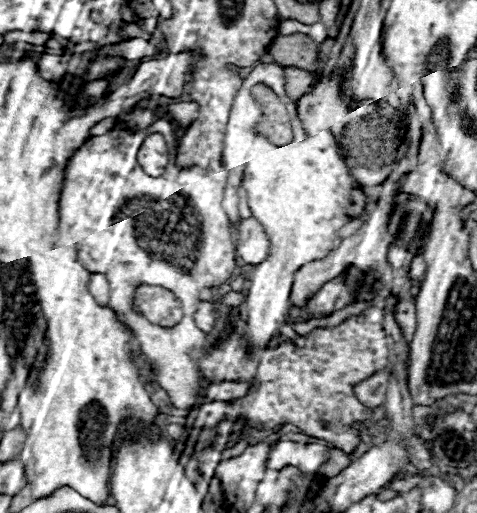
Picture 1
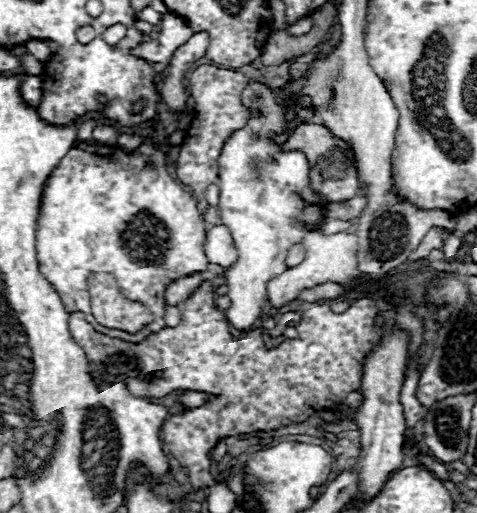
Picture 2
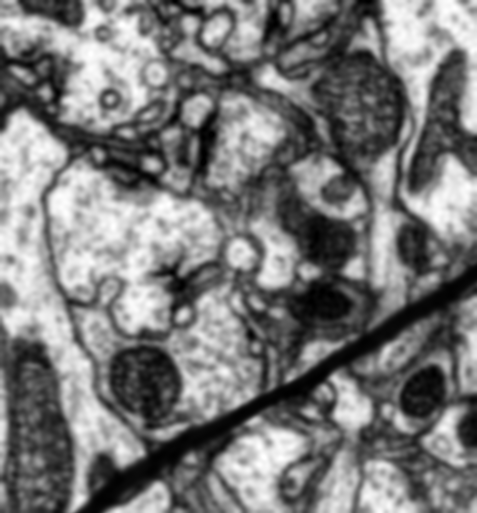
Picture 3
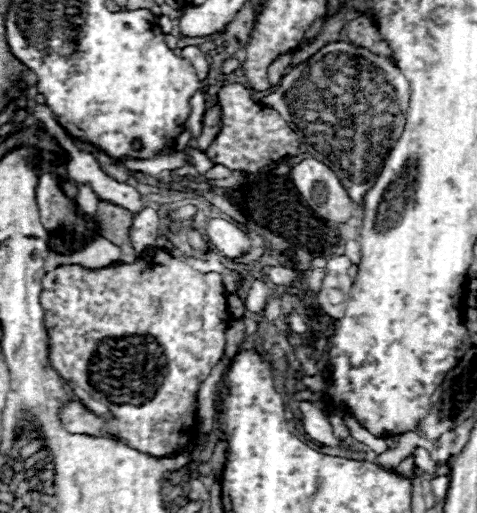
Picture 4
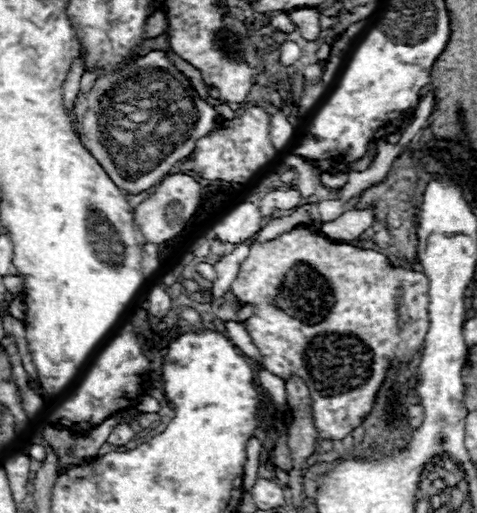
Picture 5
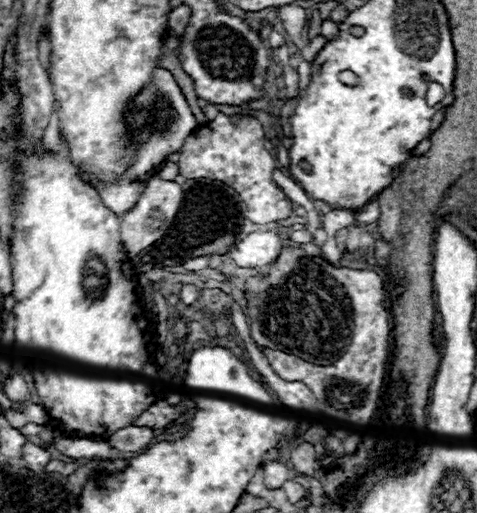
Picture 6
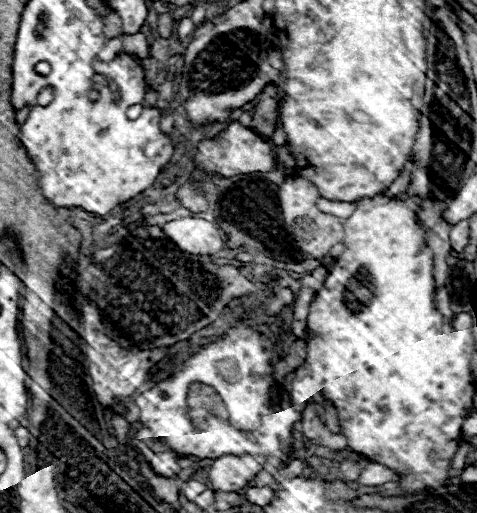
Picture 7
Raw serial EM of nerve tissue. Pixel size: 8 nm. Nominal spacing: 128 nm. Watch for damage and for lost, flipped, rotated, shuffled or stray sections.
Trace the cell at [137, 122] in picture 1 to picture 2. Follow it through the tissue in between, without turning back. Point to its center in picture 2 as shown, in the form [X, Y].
[129, 141]

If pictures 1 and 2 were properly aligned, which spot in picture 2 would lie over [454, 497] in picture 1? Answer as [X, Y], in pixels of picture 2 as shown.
[456, 497]

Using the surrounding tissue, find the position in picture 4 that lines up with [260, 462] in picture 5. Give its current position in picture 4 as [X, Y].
[205, 471]

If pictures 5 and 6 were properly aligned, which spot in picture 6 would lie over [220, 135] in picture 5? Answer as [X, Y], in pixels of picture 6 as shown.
[206, 134]

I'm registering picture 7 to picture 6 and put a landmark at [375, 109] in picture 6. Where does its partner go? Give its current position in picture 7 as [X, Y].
[85, 106]

